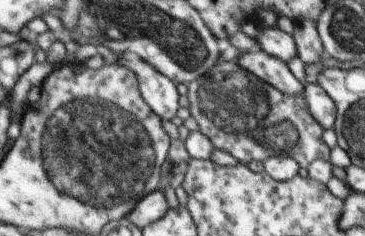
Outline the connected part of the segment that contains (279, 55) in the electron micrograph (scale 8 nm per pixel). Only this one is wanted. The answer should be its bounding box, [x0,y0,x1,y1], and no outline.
[253,27,298,63]

